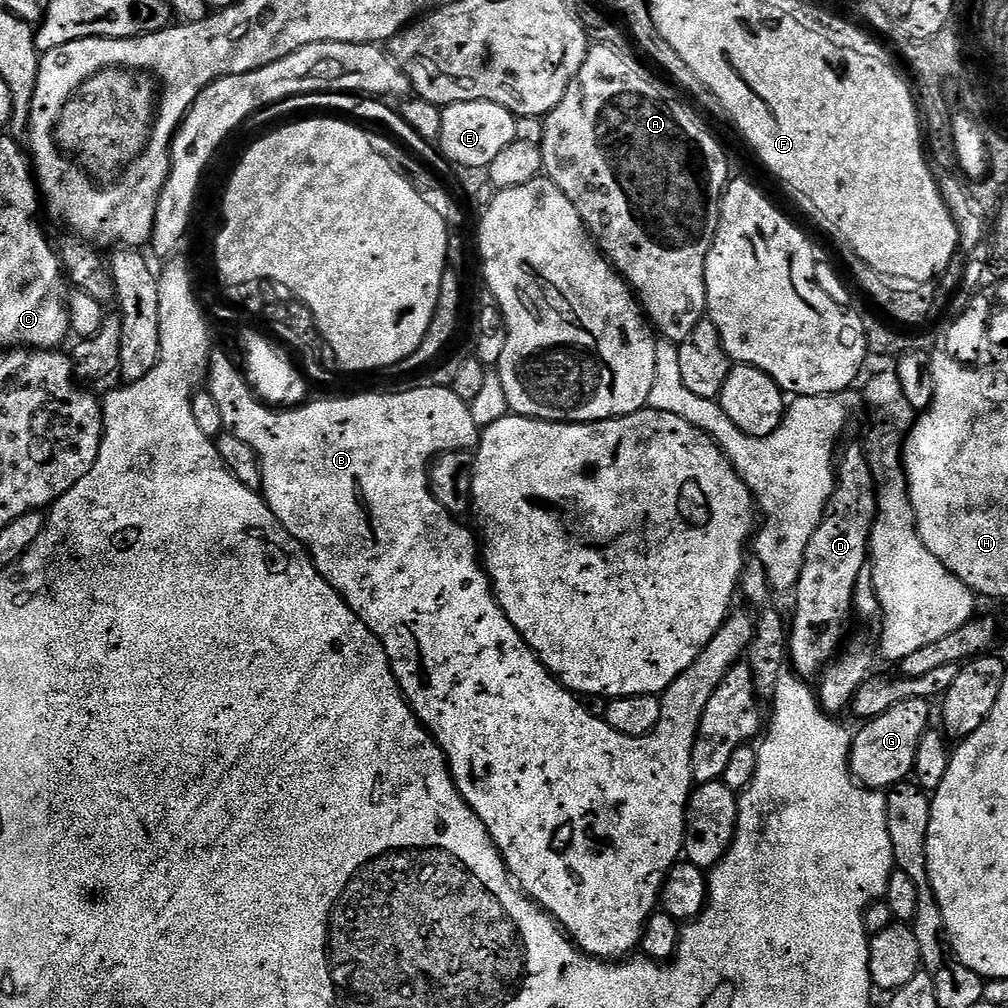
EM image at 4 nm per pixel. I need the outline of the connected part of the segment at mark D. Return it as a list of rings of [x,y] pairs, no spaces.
[[[859,443],[852,444],[841,451],[836,464],[836,489],[824,511],[820,525],[814,530],[814,536],[806,546],[806,556],[802,562],[800,577],[794,589],[796,613],[790,618],[790,631],[787,633],[787,655],[796,675],[812,678],[817,675],[841,651],[844,640],[844,623],[854,609],[852,595],[855,582],[864,563],[870,560],[868,539],[872,536],[872,524],[876,520],[876,479],[872,476],[872,467],[868,465],[868,455]]]

